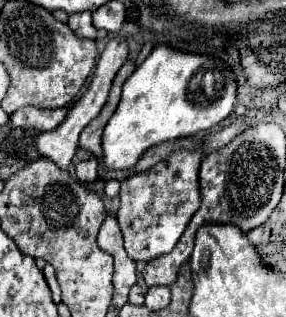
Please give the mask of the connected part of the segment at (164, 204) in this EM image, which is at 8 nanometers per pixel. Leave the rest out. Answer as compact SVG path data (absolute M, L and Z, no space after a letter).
M238 120L222 130L210 132L202 136L202 146L196 150L174 150L168 154L166 160L154 164L148 172L128 176L120 186L120 208L118 208L118 224L124 234L124 248L126 254L134 262L150 262L156 256L164 256L174 250L176 242L180 240L184 228L188 226L192 214L200 208L200 164L202 158L210 152L216 152L224 148L228 142L234 140L234 136L248 130L252 124Z

